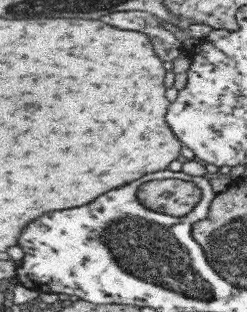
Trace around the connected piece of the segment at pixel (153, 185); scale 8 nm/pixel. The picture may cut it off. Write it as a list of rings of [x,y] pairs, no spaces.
[[[167,178],[149,181],[139,189],[142,208],[173,217],[185,217],[201,201],[203,190],[192,181]]]

